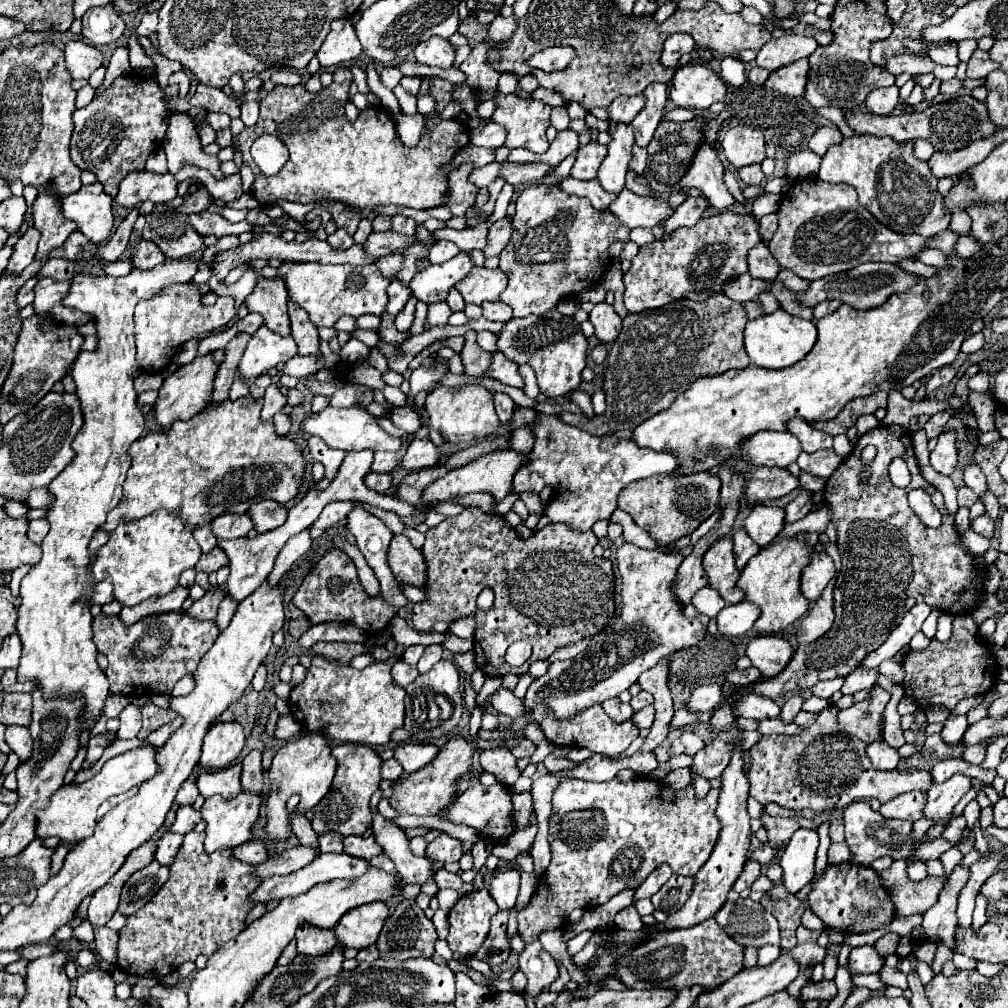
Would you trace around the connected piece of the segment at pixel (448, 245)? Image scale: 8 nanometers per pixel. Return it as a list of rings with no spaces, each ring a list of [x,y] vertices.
[[[437,241],[431,251],[429,251],[429,261],[431,263],[445,263],[451,257],[455,257],[459,253],[459,247],[451,241]]]

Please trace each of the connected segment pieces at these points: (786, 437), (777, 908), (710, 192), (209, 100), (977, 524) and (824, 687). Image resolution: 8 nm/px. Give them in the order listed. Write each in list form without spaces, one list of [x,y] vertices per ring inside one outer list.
[[[763,431],[749,437],[743,445],[743,459],[751,461],[753,465],[767,465],[767,467],[787,467],[789,463],[797,461],[801,453],[799,439],[791,433],[775,433]]]
[[[775,885],[769,889],[761,905],[779,921],[781,927],[781,949],[791,949],[797,945],[795,929],[801,925],[801,913],[807,909],[805,903],[801,903],[793,893],[789,893],[785,887]]]
[[[701,141],[701,145],[699,145],[687,173],[679,179],[679,183],[670,186],[652,181],[649,182],[649,185],[655,193],[664,193],[677,188],[695,187],[717,209],[725,209],[725,207],[735,203],[733,195],[727,191],[727,187],[723,183],[723,163],[717,157],[715,149],[707,141]]]
[[[197,85],[195,95],[189,99],[191,107],[203,107],[207,111],[217,111],[217,113],[227,113],[231,119],[239,117],[239,105],[231,101],[221,89],[215,89],[211,85]]]
[[[985,513],[985,515],[977,517],[977,519],[973,519],[971,529],[973,529],[975,533],[979,533],[979,535],[983,535],[983,537],[989,539],[989,537],[993,537],[993,533],[995,533],[995,521],[991,521],[989,515]]]
[[[837,677],[837,679],[831,679],[831,681],[819,681],[811,693],[817,695],[817,697],[823,697],[823,699],[829,699],[835,691],[839,691],[843,685],[843,677]]]

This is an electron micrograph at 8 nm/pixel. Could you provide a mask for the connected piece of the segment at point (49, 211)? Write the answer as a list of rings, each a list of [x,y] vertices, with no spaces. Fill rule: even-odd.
[[[51,187],[39,189],[37,201],[33,203],[33,221],[35,229],[39,229],[39,249],[35,259],[37,261],[49,261],[51,249],[57,249],[65,243],[65,239],[77,229],[73,221],[67,221],[61,215],[61,203],[57,201],[57,193]]]

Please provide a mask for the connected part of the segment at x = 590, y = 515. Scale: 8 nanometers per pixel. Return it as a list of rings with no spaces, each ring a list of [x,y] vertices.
[[[515,405],[509,427],[515,431],[525,425],[533,431],[535,447],[529,455],[529,463],[525,463],[515,473],[513,489],[517,493],[527,491],[539,494],[549,483],[555,495],[545,509],[545,515],[551,519],[551,523],[565,523],[567,527],[581,533],[591,531],[595,521],[609,519],[617,507],[619,493],[629,483],[661,473],[671,473],[677,467],[677,459],[669,453],[643,449],[633,441],[615,439],[609,435],[595,437],[583,429],[563,423],[555,415],[545,415],[537,409]]]

